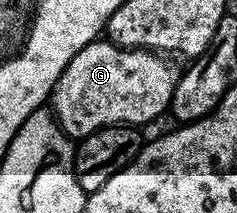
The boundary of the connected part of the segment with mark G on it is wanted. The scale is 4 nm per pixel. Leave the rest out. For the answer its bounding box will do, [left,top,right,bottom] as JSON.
[50,38,180,142]

